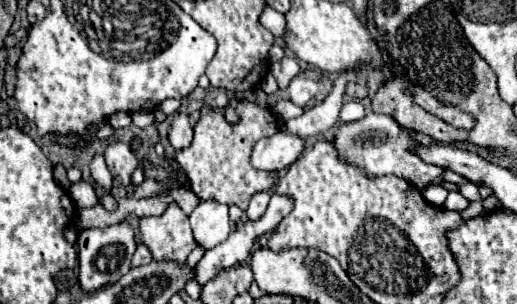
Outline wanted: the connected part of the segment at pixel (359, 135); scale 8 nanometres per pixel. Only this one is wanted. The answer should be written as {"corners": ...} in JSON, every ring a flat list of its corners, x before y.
{"corners":[[368,113,368,115,364,115,364,119,358,119,358,121,352,121,352,123,340,123,332,143,338,151,338,159,362,169,362,173,366,177,396,175,396,177,408,181,410,185,414,185,420,191,430,183,442,183,444,181,442,175,444,175,446,169,422,161,420,155,412,151,412,147,418,143,418,139,412,137,390,115]]}

